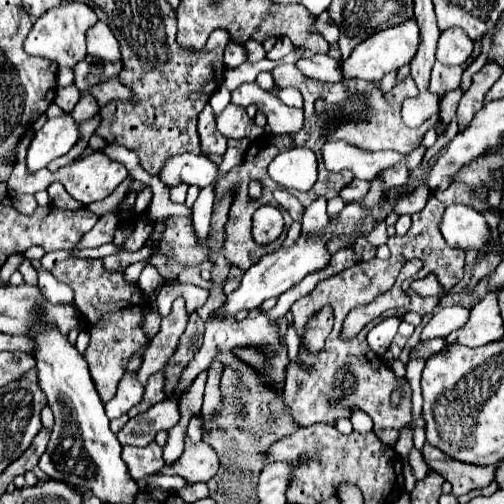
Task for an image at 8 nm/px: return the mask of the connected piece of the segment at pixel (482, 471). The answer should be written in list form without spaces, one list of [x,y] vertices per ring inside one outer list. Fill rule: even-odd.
[[[424,445],[422,451],[426,463],[434,467],[446,481],[452,483],[452,495],[460,497],[476,487],[476,483],[492,483],[494,481],[494,467],[474,467],[472,463],[458,463],[448,455],[442,455],[432,445]]]

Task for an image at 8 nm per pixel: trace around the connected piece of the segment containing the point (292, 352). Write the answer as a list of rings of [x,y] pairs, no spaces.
[[[289,311],[285,317],[288,321],[288,329],[284,341],[288,349],[289,361],[290,363],[297,362],[297,355],[300,345],[299,335],[293,326],[293,315],[291,311]]]

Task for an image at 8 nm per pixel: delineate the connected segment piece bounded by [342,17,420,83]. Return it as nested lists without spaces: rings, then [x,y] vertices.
[[[412,17],[412,19],[406,19],[406,23],[398,23],[398,27],[378,31],[376,35],[372,35],[364,43],[360,43],[352,51],[352,55],[346,61],[342,61],[342,73],[346,79],[358,77],[358,79],[378,83],[386,73],[408,65],[412,61],[412,57],[416,55],[418,45],[420,45],[420,27],[418,27],[418,19]]]

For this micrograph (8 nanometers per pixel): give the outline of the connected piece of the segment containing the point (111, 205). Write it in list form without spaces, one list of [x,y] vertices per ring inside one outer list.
[[[128,175],[128,177],[126,177],[126,179],[124,179],[124,181],[106,199],[93,202],[89,204],[87,208],[98,216],[114,212],[129,189],[130,183],[134,183],[134,177],[132,177],[132,175]]]

